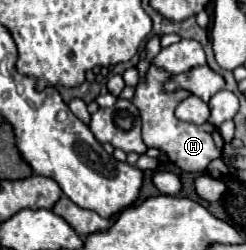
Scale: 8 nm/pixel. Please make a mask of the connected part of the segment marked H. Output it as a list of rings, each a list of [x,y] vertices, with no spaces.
[[[149,63],[149,69],[145,73],[145,77],[137,83],[135,87],[135,97],[133,97],[133,105],[139,109],[141,113],[141,121],[143,121],[143,141],[147,147],[155,147],[161,149],[169,155],[169,159],[181,167],[183,171],[195,171],[195,173],[205,173],[207,165],[213,159],[223,157],[223,137],[219,135],[215,125],[189,125],[187,121],[179,121],[175,117],[175,109],[177,105],[189,95],[189,91],[185,89],[177,89],[177,91],[165,91],[163,85],[165,81],[171,79],[171,73],[167,73],[165,69]]]

